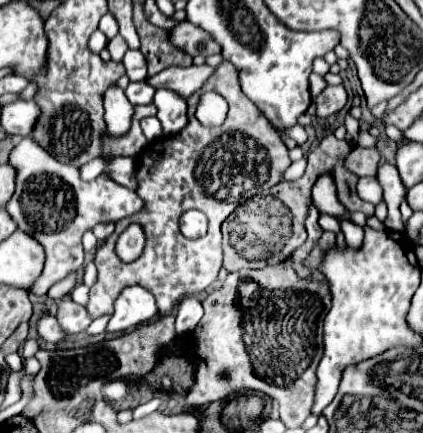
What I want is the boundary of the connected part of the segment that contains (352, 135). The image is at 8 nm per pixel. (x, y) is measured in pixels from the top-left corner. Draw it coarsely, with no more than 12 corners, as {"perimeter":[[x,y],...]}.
{"perimeter":[[347,113],[347,135],[345,141],[349,145],[357,145],[359,123]]}

